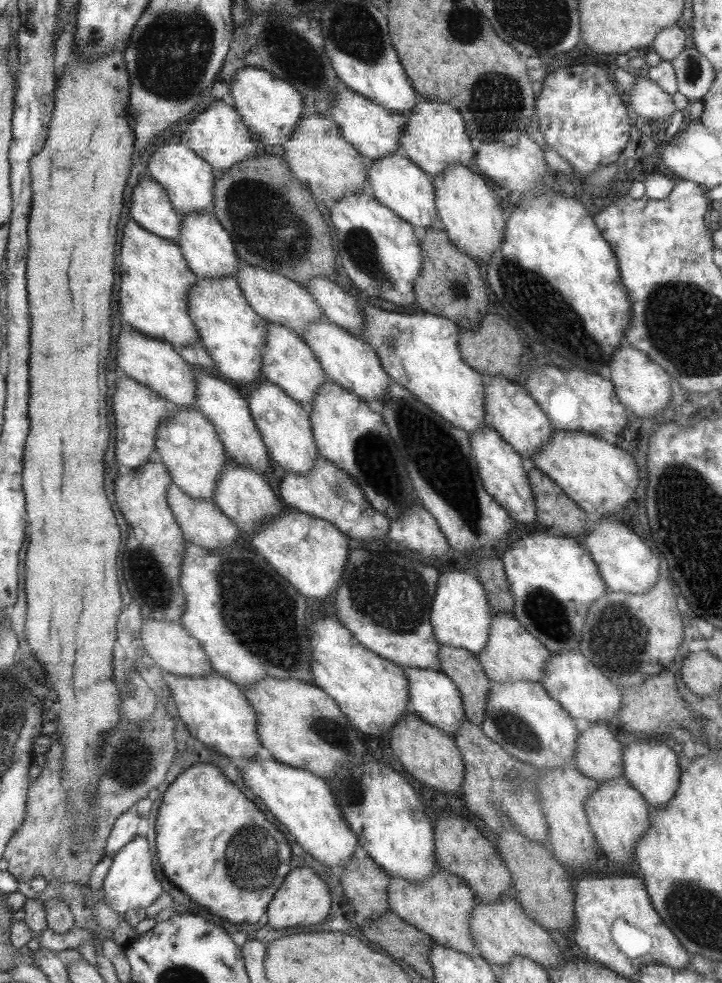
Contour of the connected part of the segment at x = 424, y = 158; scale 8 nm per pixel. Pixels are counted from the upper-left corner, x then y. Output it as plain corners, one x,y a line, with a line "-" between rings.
418,95
417,107
408,117
408,126
401,137
402,153
433,179
445,174
452,164
462,164
469,168
473,166
477,148
473,147
463,114
455,106

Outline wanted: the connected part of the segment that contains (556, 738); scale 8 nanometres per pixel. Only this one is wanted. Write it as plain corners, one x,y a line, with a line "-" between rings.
530,680
492,681
488,716
482,729
521,762
541,769
573,764
580,734
568,711
548,694
543,685

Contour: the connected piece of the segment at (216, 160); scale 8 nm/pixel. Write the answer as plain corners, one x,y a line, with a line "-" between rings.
215,97
207,110
189,123
183,133
183,140
187,145
201,155
201,158
210,162
219,174
230,172
235,165
259,154
260,148
259,144
255,144
255,137
235,107

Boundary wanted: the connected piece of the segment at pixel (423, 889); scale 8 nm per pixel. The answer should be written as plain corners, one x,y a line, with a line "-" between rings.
439,868
429,880
423,882
411,882
399,877
391,877
390,881
390,906
401,919
430,934
443,946
465,954
478,953
472,929
477,896
464,878

